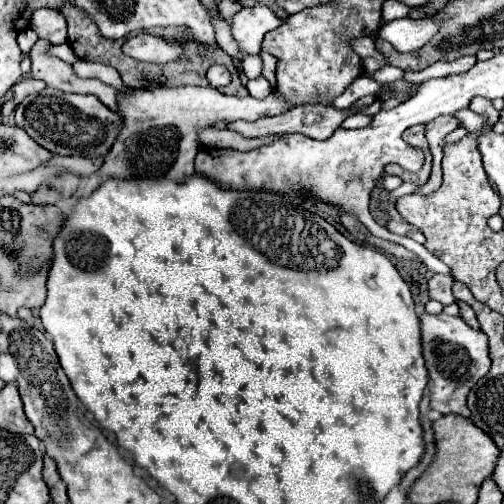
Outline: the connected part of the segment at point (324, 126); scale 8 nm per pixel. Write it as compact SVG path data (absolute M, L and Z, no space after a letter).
M323 104L317 106L295 106L289 108L283 114L271 116L271 118L259 118L257 122L231 122L227 124L229 130L239 132L245 138L263 138L263 136L275 136L275 134L289 134L299 132L315 140L329 138L341 122L353 114L351 110L337 110L333 106L325 108Z

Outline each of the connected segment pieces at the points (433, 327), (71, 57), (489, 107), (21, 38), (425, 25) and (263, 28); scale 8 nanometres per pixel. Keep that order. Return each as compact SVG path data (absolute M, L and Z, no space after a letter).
M421 314L421 334L423 356L429 370L429 378L433 382L429 392L431 408L439 414L459 414L467 418L471 414L467 408L467 394L477 384L477 380L481 380L491 368L487 336L481 330L469 328L463 318L447 314Z
M67 42L61 44L61 46L53 46L53 44L51 44L51 46L49 46L49 54L61 58L61 60L67 62L67 64L75 64L75 62L77 62L77 56L75 56L75 52L69 48Z
M475 98L470 102L469 109L473 112L483 115L487 119L487 127L493 127L499 119L499 111L497 111L492 102L485 98Z
M30 28L21 31L17 36L17 43L21 52L24 55L29 55L33 45L37 42L38 39L39 37L37 34Z
M437 14L435 18L423 18L423 20L413 20L413 18L393 20L379 28L377 38L387 40L399 52L415 52L433 38L433 34L439 30L441 20L445 18L447 16Z
M253 6L243 8L233 16L231 34L239 46L239 52L245 56L253 56L261 52L263 36L277 26L281 26L281 22L277 20L277 16L273 16L273 12L269 12L269 8Z

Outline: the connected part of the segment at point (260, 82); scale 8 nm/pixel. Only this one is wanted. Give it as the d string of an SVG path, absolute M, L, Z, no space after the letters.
M259 76L259 78L255 78L255 80L249 80L249 82L247 82L247 90L249 90L249 94L251 94L253 98L265 98L265 96L269 96L269 94L273 92L271 84L269 84L263 76Z

